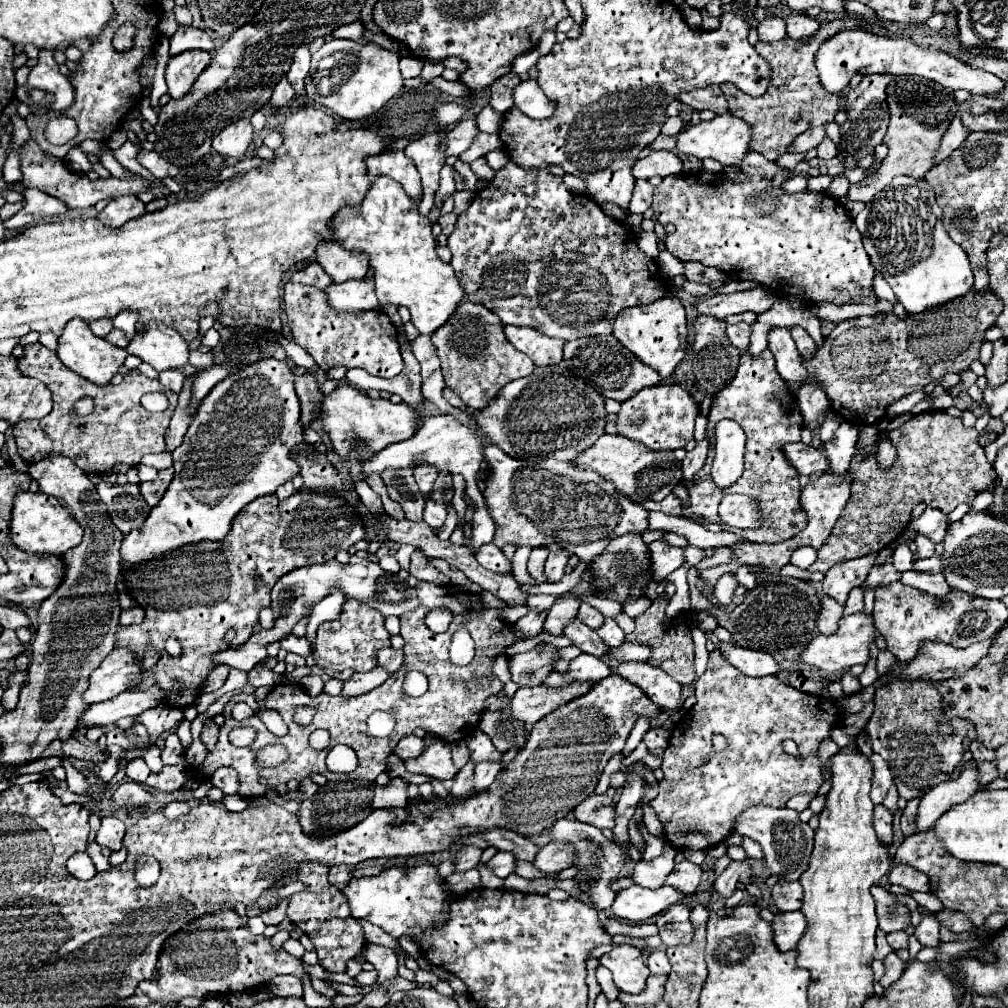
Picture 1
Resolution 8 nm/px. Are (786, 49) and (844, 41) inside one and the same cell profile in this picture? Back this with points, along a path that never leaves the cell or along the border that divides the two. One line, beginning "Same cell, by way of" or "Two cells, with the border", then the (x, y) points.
Two cells, with the border (843, 94), (826, 93), (818, 79), (814, 57), (820, 45), (825, 43), (825, 40), (828, 40), (831, 36), (837, 35), (837, 32), (861, 28)

